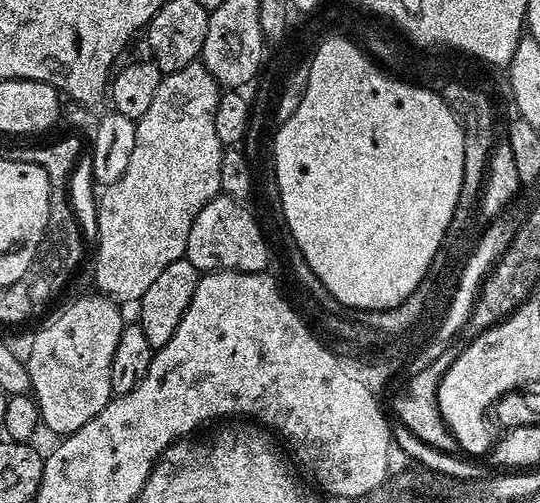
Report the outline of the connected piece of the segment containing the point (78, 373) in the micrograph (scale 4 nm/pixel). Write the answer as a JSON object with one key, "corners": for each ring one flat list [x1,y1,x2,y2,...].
{"corners":[[93,291,90,297,75,298,34,335,24,363,29,372,29,388,37,399,46,430,49,428,56,435,79,431,114,396,111,363,115,359,115,347,119,347,119,335,127,324,126,318,121,318,121,309,113,298]]}

